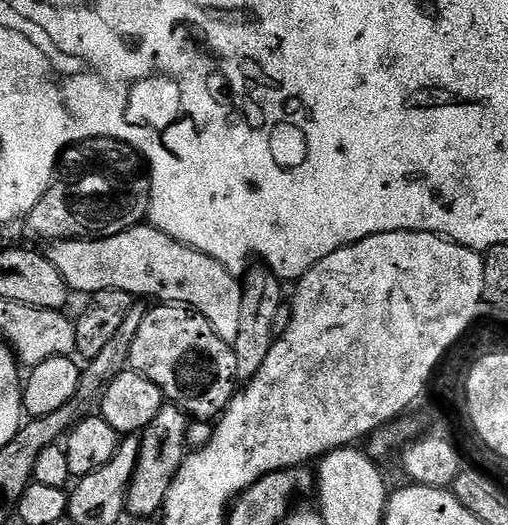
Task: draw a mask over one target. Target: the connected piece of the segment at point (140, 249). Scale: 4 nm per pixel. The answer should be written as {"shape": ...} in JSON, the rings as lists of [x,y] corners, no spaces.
{"shape":[[[149,223],[134,225],[111,237],[55,241],[49,246],[50,261],[64,275],[75,294],[93,295],[100,291],[128,291],[135,299],[177,303],[204,315],[220,339],[234,342],[240,328],[242,281],[216,259],[172,239]]]}

